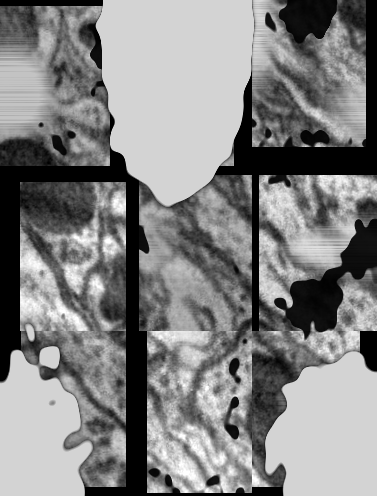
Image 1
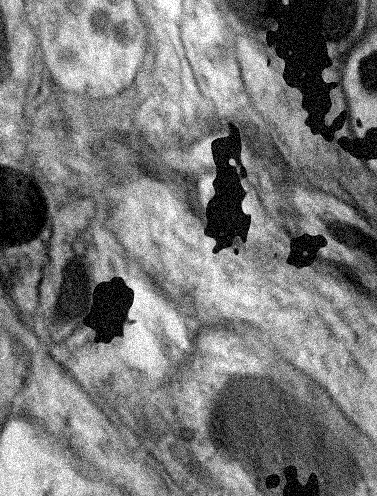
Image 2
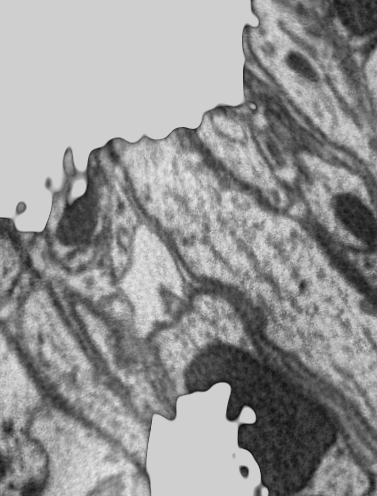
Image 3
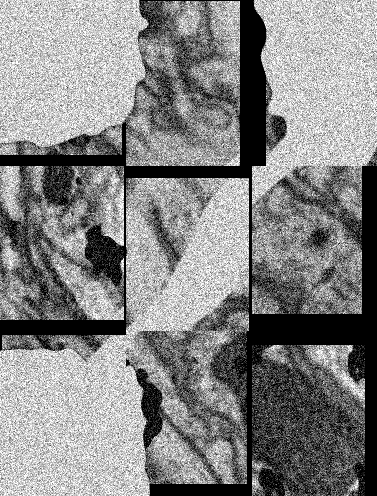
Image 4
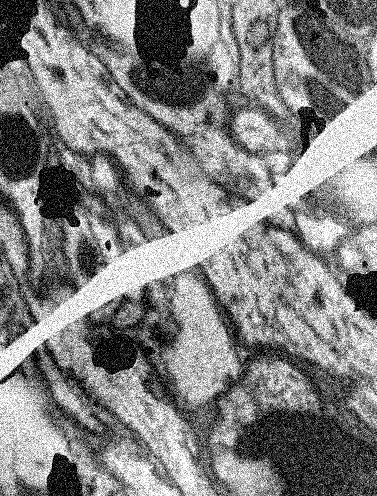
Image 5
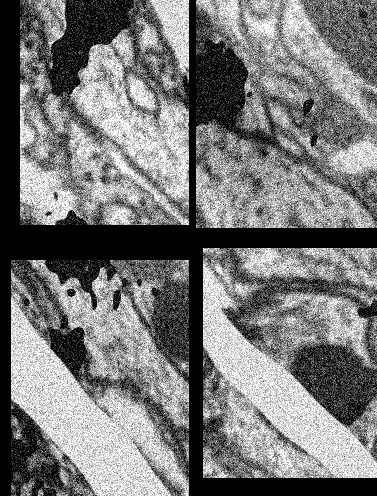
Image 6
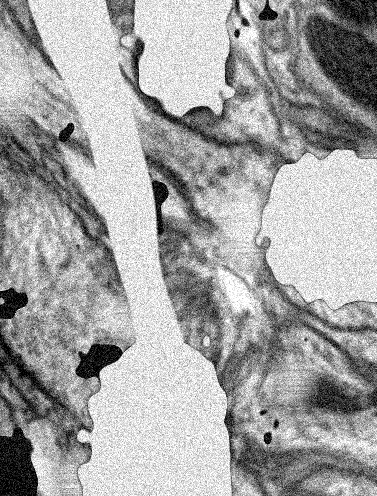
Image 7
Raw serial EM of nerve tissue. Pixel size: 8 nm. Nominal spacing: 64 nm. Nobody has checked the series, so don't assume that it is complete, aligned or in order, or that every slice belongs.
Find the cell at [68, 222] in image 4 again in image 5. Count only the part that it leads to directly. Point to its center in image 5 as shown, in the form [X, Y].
[131, 313]

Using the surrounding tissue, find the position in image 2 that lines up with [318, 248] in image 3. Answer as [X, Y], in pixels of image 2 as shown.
[345, 279]

